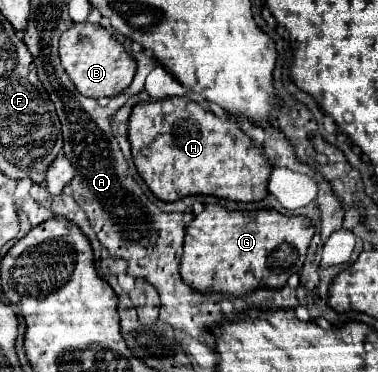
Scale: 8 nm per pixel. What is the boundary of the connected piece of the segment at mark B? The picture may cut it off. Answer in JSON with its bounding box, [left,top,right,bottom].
[60,23,136,99]

